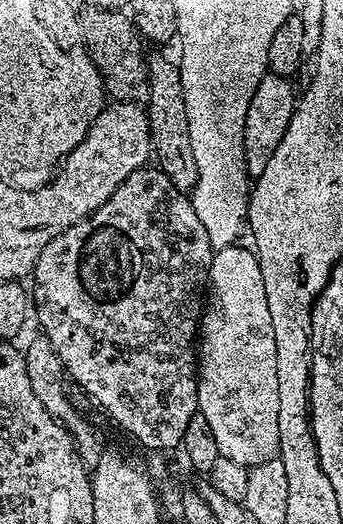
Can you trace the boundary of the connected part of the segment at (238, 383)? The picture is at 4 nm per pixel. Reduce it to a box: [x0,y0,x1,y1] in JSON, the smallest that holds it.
[198,244,280,467]

